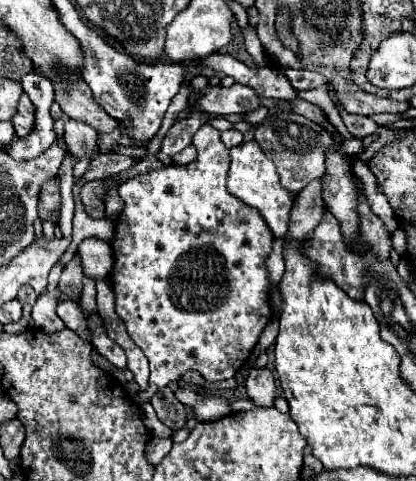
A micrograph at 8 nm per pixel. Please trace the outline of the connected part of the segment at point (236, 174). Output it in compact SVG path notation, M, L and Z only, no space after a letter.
M255 141L241 143L231 149L231 167L227 177L227 191L241 199L243 203L255 207L263 219L267 221L269 229L275 237L285 239L287 237L287 223L289 223L289 211L291 211L291 193L279 183L279 175L275 171L275 165L263 155L261 147Z

